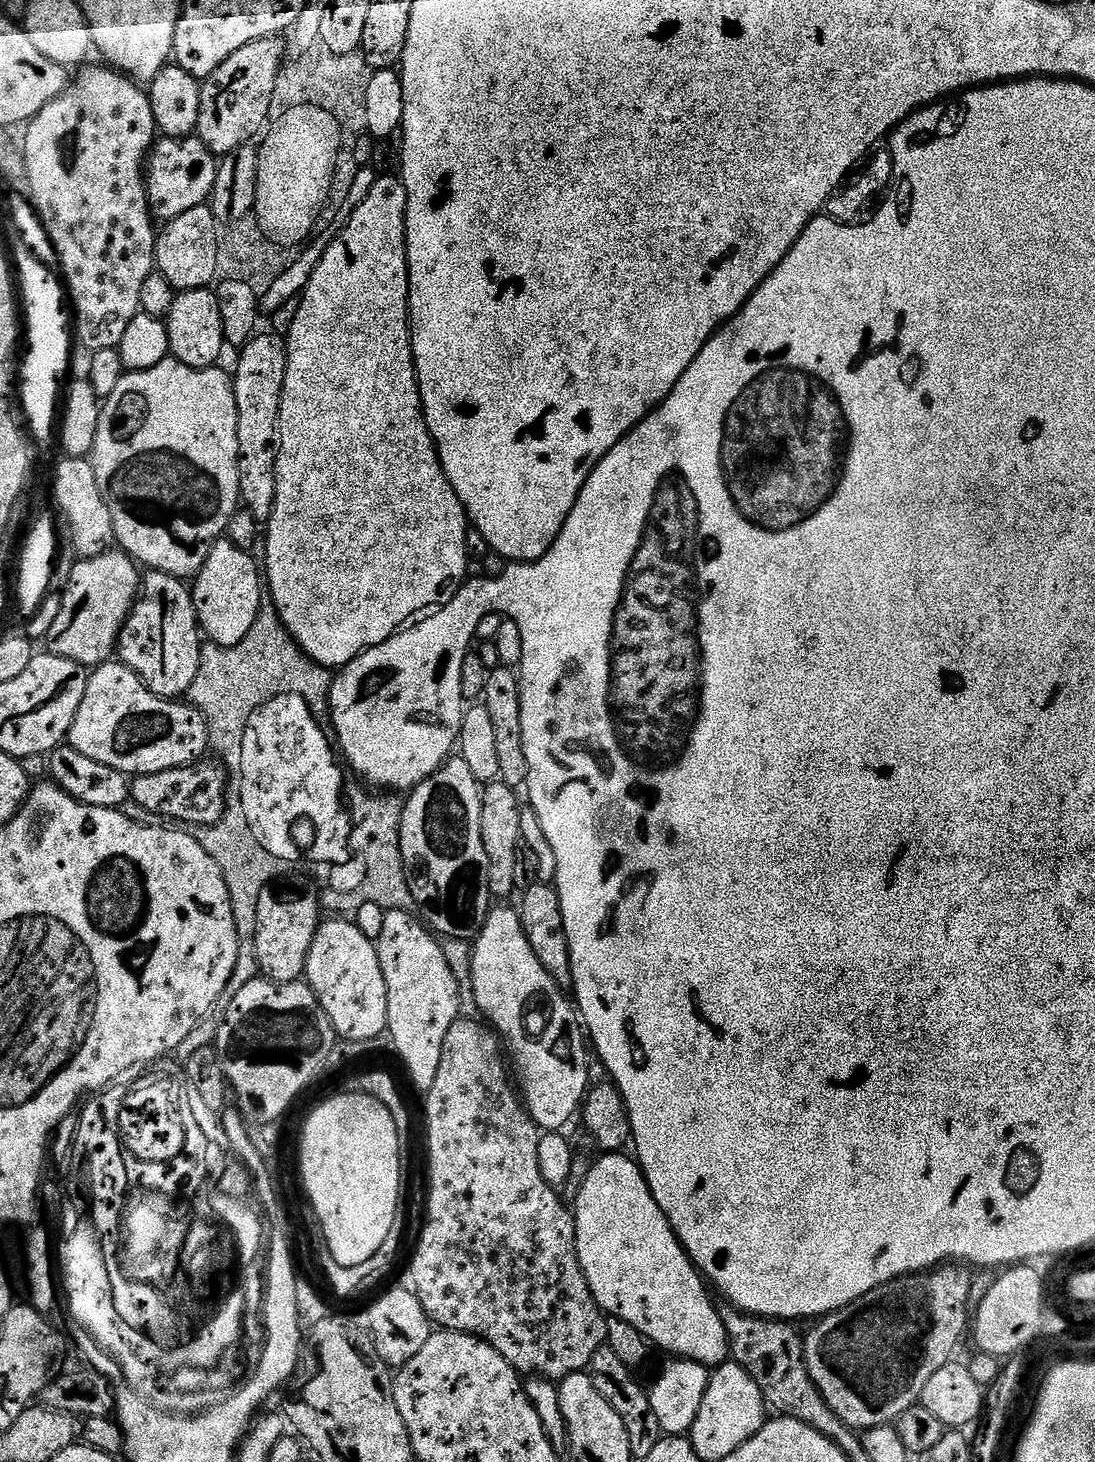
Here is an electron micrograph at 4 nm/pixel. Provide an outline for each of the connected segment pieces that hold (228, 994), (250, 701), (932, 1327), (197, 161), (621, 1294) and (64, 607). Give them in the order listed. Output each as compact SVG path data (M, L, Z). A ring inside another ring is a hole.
M229 803L224 809L223 818L217 824L209 824L207 828L193 827L190 835L218 862L218 866L223 870L226 878L226 890L230 890L230 902L234 910L234 926L240 935L240 953L238 962L234 966L234 974L230 974L230 982L224 991L224 1000L229 1001L246 986L246 982L257 979L261 975L256 957L256 927L258 926L258 900L264 888L273 883L272 866L274 857L266 849L257 847L254 849L254 839L252 830L248 825L244 811L241 810L239 803Z
M271 592L260 593L260 613L250 626L250 634L238 646L223 648L208 642L200 649L198 674L186 694L187 703L201 714L208 727L211 751L221 756L229 773L239 773L242 766L242 742L250 726L250 718L262 705L295 691L308 680L312 692L327 694L332 691L334 676L329 669L313 664L280 621ZM224 759L224 760L223 760Z
M937 1266L929 1272L918 1272L910 1276L902 1276L898 1280L891 1280L850 1302L845 1308L839 1308L837 1312L830 1312L827 1316L815 1321L816 1329L809 1336L803 1337L805 1366L808 1367L809 1376L814 1386L821 1392L822 1398L828 1403L830 1410L845 1423L846 1427L853 1430L867 1430L869 1428L882 1428L899 1420L900 1415L906 1410L917 1407L922 1390L926 1390L926 1382L930 1382L935 1372L942 1370L955 1356L956 1347L964 1336L964 1331L970 1328L970 1298L971 1279L960 1280L960 1272L956 1266Z
M198 138L157 139L146 161L148 202L161 221L167 222L194 210L194 206L208 204L215 190L218 157Z
M604 1154L595 1161L586 1180L582 1184L581 1192L574 1201L574 1215L576 1218L576 1249L578 1250L578 1258L582 1270L586 1274L586 1282L590 1286L590 1290L594 1294L594 1298L598 1302L598 1306L602 1311L613 1320L621 1320L622 1322L630 1322L630 1326L634 1326L634 1330L638 1330L638 1334L642 1334L648 1339L649 1345L661 1348L664 1352L672 1352L673 1357L683 1358L685 1360L693 1360L699 1364L707 1364L709 1366L719 1366L729 1359L729 1344L727 1330L723 1326L722 1318L716 1313L717 1305L708 1297L710 1293L709 1285L706 1283L703 1275L698 1271L692 1259L684 1251L680 1244L676 1231L670 1226L670 1222L666 1218L666 1214L662 1214L662 1210L658 1206L658 1202L654 1198L654 1194L650 1190L650 1186L644 1180L644 1172L640 1169L639 1163L631 1155L628 1154Z
M109 550L90 560L77 559L60 601L58 618L50 621L47 651L70 658L70 662L78 662L89 670L109 663L117 651L120 631L142 592L139 571L136 561L123 550Z

